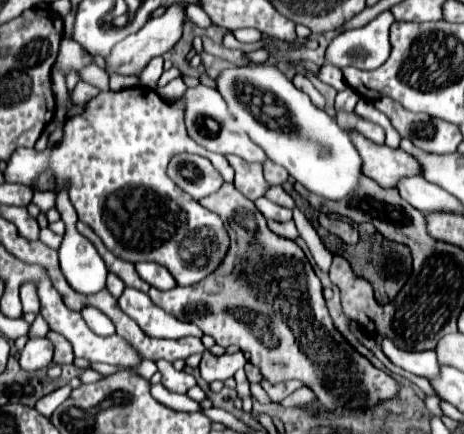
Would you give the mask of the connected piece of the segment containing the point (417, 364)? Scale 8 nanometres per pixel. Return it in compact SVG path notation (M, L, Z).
M389 338L381 340L381 350L395 366L399 366L411 374L417 374L423 378L433 378L439 374L439 362L437 362L437 356L433 350L405 352L405 350L399 350Z

